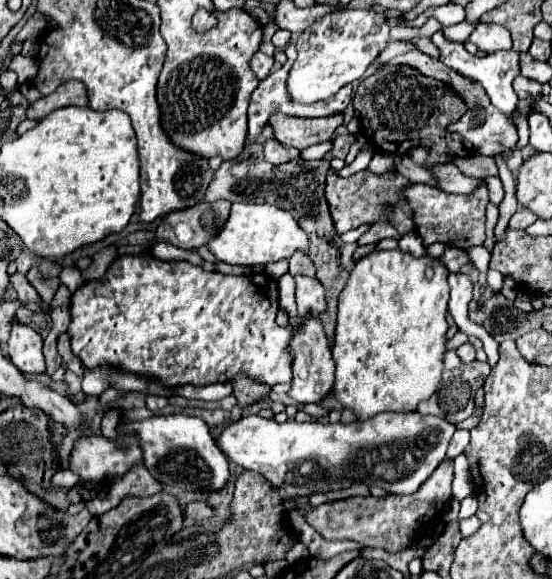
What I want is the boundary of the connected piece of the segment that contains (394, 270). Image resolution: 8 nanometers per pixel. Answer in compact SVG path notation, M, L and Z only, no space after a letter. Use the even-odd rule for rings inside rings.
M399 250L371 252L363 256L351 270L349 282L339 294L339 312L333 342L333 360L337 364L333 396L343 408L353 410L359 420L367 420L379 412L417 410L419 402L429 400L443 374L443 356L447 352L447 268L437 258L415 258Z

